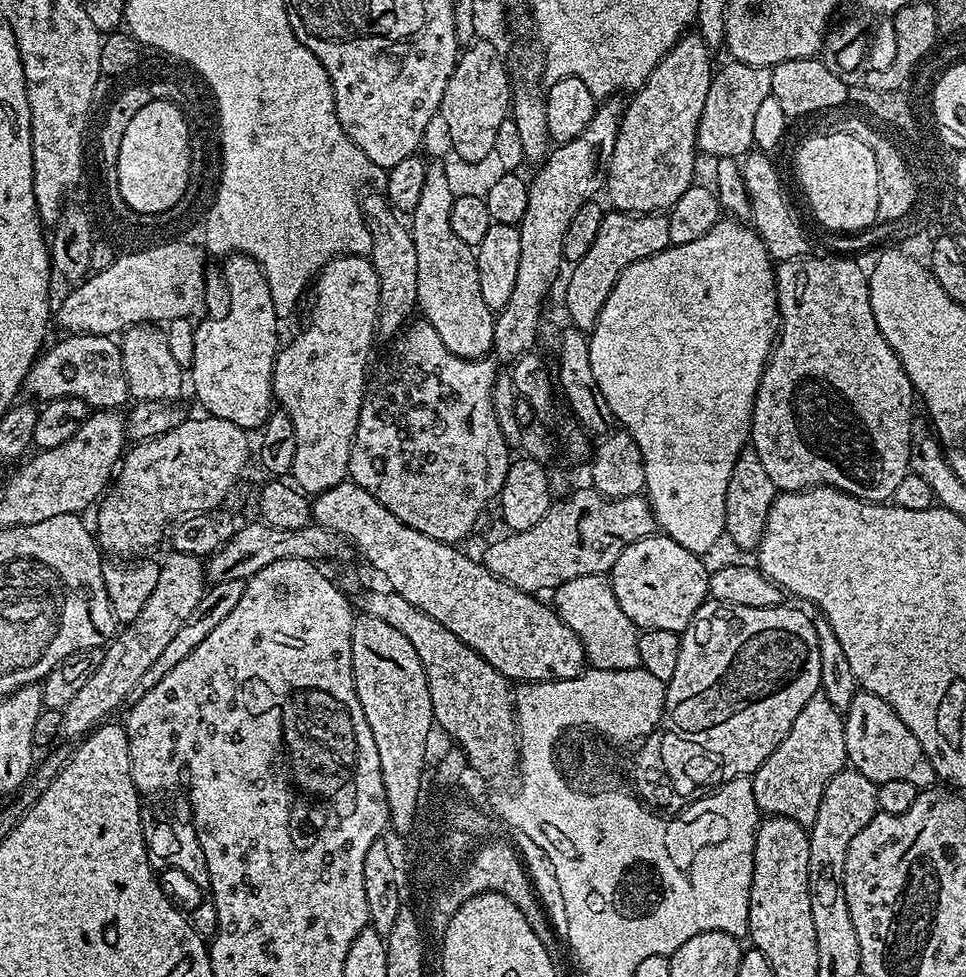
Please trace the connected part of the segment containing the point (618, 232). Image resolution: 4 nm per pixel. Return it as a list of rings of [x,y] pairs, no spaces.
[[[609,211],[602,218],[602,227],[598,229],[598,238],[594,238],[594,246],[590,246],[586,258],[571,265],[572,273],[568,276],[568,289],[564,292],[564,304],[568,307],[568,316],[571,327],[580,329],[581,332],[591,333],[593,326],[598,322],[598,314],[602,314],[602,306],[606,306],[606,298],[614,290],[618,278],[634,262],[645,260],[665,252],[672,244],[670,226],[667,215],[664,214],[633,214],[631,212]]]

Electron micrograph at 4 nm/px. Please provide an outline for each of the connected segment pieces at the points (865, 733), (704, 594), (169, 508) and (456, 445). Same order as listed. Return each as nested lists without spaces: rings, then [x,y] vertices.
[[[863,690],[857,691],[854,702],[851,703],[844,716],[844,733],[846,734],[847,763],[864,774],[866,778],[872,779],[876,785],[892,780],[905,780],[923,790],[937,783],[934,766],[930,766],[930,758],[926,758],[922,746],[918,746],[918,738],[910,734],[906,722],[902,722],[902,718],[898,718],[898,714],[894,714],[892,707],[882,702],[882,698],[878,698],[878,694],[870,694]]]
[[[653,534],[626,546],[618,554],[610,573],[610,583],[618,606],[622,606],[626,618],[636,624],[637,629],[674,630],[683,632],[694,614],[709,599],[709,565],[704,565],[699,555],[686,546],[678,546],[668,536]]]
[[[207,414],[201,415],[201,420],[192,420],[186,418],[178,426],[174,426],[174,430],[170,430],[166,434],[162,434],[157,440],[141,440],[133,443],[127,449],[126,455],[123,457],[122,463],[119,465],[118,471],[114,476],[114,483],[107,489],[106,495],[99,501],[96,512],[96,524],[94,523],[94,535],[105,553],[113,552],[116,558],[140,558],[148,552],[160,539],[165,539],[166,529],[173,522],[191,516],[198,512],[214,512],[221,507],[220,504],[228,496],[228,491],[236,484],[236,479],[244,472],[244,467],[248,464],[248,436],[249,433],[245,429],[234,426],[234,422],[226,422],[217,416]]]
[[[423,318],[413,319],[389,344],[392,345],[389,346],[388,353],[384,356],[384,365],[377,372],[375,369],[371,373],[370,383],[364,389],[362,410],[358,418],[356,433],[352,439],[348,475],[351,483],[362,486],[362,490],[374,494],[374,498],[378,498],[378,502],[382,502],[382,506],[386,506],[386,510],[390,510],[390,514],[394,514],[394,518],[398,518],[406,526],[435,540],[459,545],[460,540],[466,539],[475,530],[480,515],[487,510],[491,500],[493,503],[499,497],[502,482],[506,482],[510,449],[508,443],[502,438],[502,430],[498,426],[498,418],[494,418],[494,406],[492,405],[492,387],[498,375],[498,367],[496,368],[492,358],[469,358],[446,350],[446,342],[442,342],[442,338],[438,338],[438,330],[434,330],[434,326],[430,326],[430,322]]]

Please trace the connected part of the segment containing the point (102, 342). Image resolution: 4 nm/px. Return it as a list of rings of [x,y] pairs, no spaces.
[[[68,334],[63,338],[53,348],[45,347],[37,356],[24,379],[23,391],[37,396],[32,398],[40,402],[69,396],[86,402],[92,410],[123,409],[130,397],[119,343],[112,336]]]

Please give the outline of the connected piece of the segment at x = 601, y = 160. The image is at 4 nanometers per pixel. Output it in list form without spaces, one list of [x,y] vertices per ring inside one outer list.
[[[609,98],[599,105],[590,118],[590,126],[570,142],[553,147],[547,158],[539,165],[536,177],[531,177],[528,185],[530,206],[519,224],[522,238],[522,258],[518,261],[518,279],[514,281],[514,291],[510,302],[501,312],[495,313],[496,329],[492,339],[492,352],[507,362],[537,346],[536,335],[540,332],[540,315],[544,312],[544,299],[552,288],[552,283],[560,276],[560,264],[565,263],[562,254],[562,238],[570,221],[584,204],[593,203],[596,195],[601,195],[606,184],[606,166],[614,154],[614,142],[618,142],[618,126],[624,117],[625,101]]]

